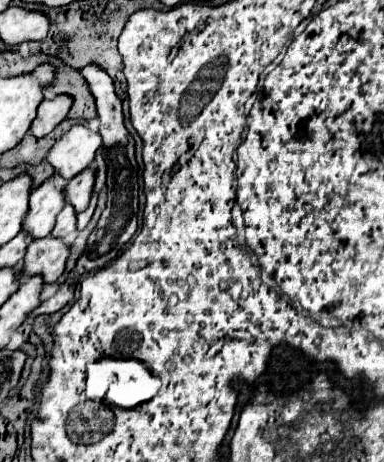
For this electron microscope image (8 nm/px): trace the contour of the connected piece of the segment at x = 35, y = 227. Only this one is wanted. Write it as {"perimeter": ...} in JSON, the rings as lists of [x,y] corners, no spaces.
{"perimeter":[[[59,173],[45,179],[33,193],[29,201],[29,217],[25,217],[23,229],[29,229],[31,237],[47,237],[55,225],[59,211],[65,205],[65,185],[59,187]]]}

